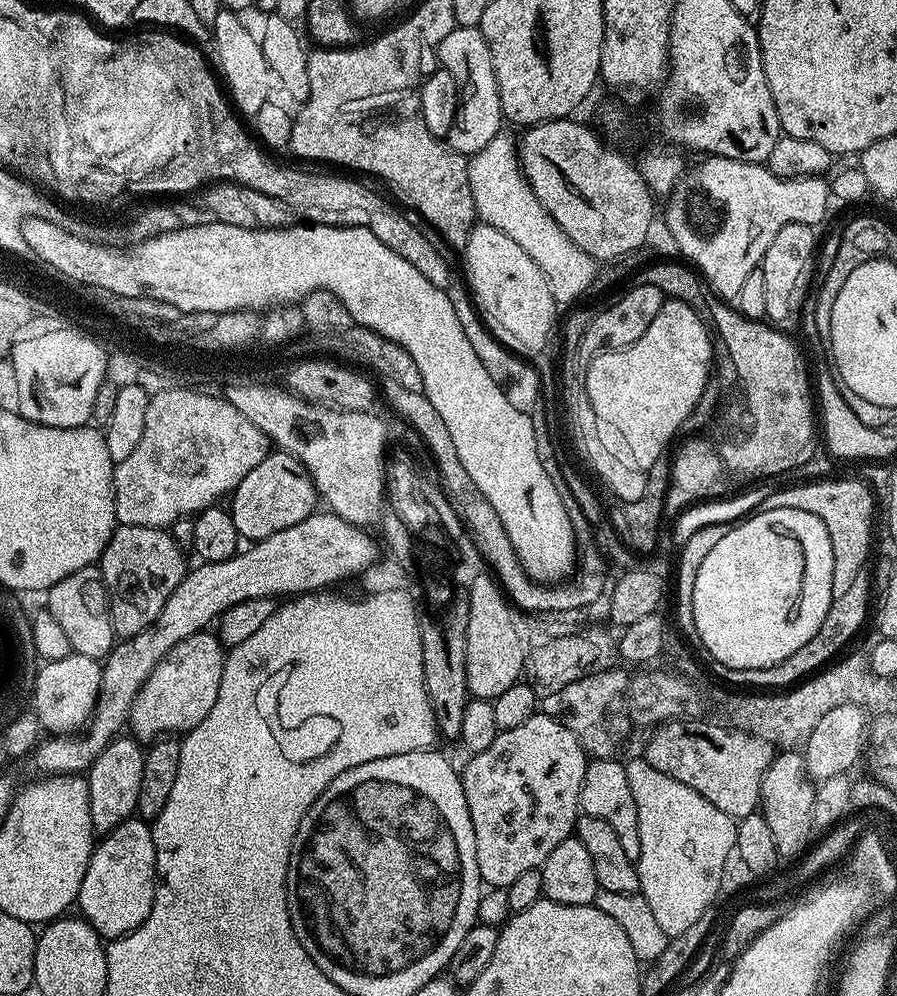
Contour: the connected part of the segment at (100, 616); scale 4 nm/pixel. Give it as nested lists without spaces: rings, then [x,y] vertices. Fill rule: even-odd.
[[[95,567],[78,570],[47,589],[47,596],[46,610],[70,638],[72,650],[86,654],[86,658],[103,661],[112,651],[117,635],[112,629],[112,605],[108,598],[108,587],[99,571]]]

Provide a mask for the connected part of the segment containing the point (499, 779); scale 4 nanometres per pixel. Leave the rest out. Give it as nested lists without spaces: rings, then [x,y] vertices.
[[[535,714],[527,718],[522,726],[500,731],[494,738],[494,742],[486,750],[475,753],[471,759],[472,761],[465,768],[462,768],[462,779],[466,802],[468,803],[474,834],[476,835],[476,857],[478,858],[480,878],[485,885],[507,890],[526,871],[534,871],[544,865],[546,858],[550,858],[550,850],[554,850],[554,846],[558,846],[558,842],[562,842],[566,837],[573,835],[577,819],[581,815],[580,791],[582,790],[582,782],[586,778],[586,766],[588,765],[589,757],[586,755],[584,747],[578,742],[575,734],[570,730],[566,730],[566,726],[562,721],[554,719],[553,716]]]

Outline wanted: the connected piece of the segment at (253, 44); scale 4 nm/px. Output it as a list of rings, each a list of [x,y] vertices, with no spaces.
[[[222,8],[212,21],[212,42],[216,44],[216,54],[220,68],[228,82],[231,101],[235,109],[246,116],[256,115],[262,104],[271,99],[274,77],[269,70],[265,55],[262,54],[259,39],[244,26],[242,19],[232,9]]]

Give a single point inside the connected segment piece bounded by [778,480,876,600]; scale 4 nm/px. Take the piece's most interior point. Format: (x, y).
(845, 506)

